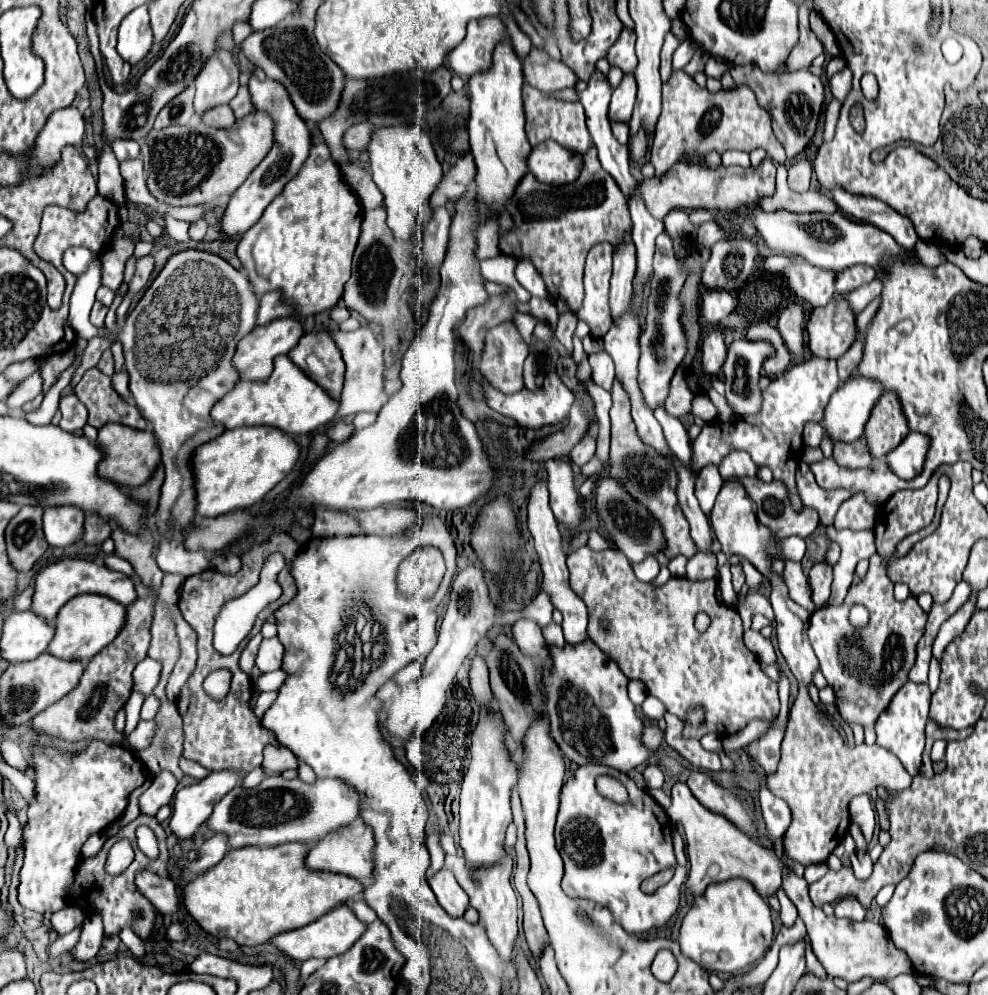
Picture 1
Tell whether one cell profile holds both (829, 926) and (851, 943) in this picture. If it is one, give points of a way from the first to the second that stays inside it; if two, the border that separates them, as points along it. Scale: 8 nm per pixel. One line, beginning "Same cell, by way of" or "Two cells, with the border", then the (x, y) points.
Same cell, by way of (840, 934)

